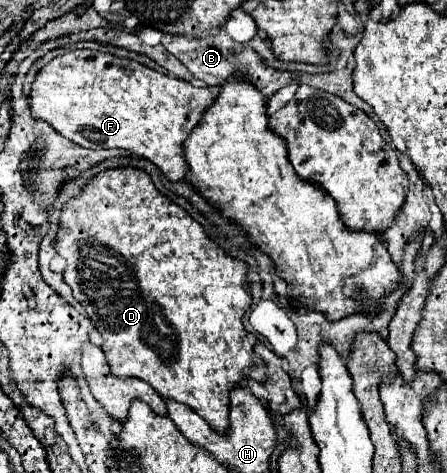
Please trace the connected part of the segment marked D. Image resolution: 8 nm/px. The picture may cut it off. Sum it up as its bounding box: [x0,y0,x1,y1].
[53,167,253,431]

